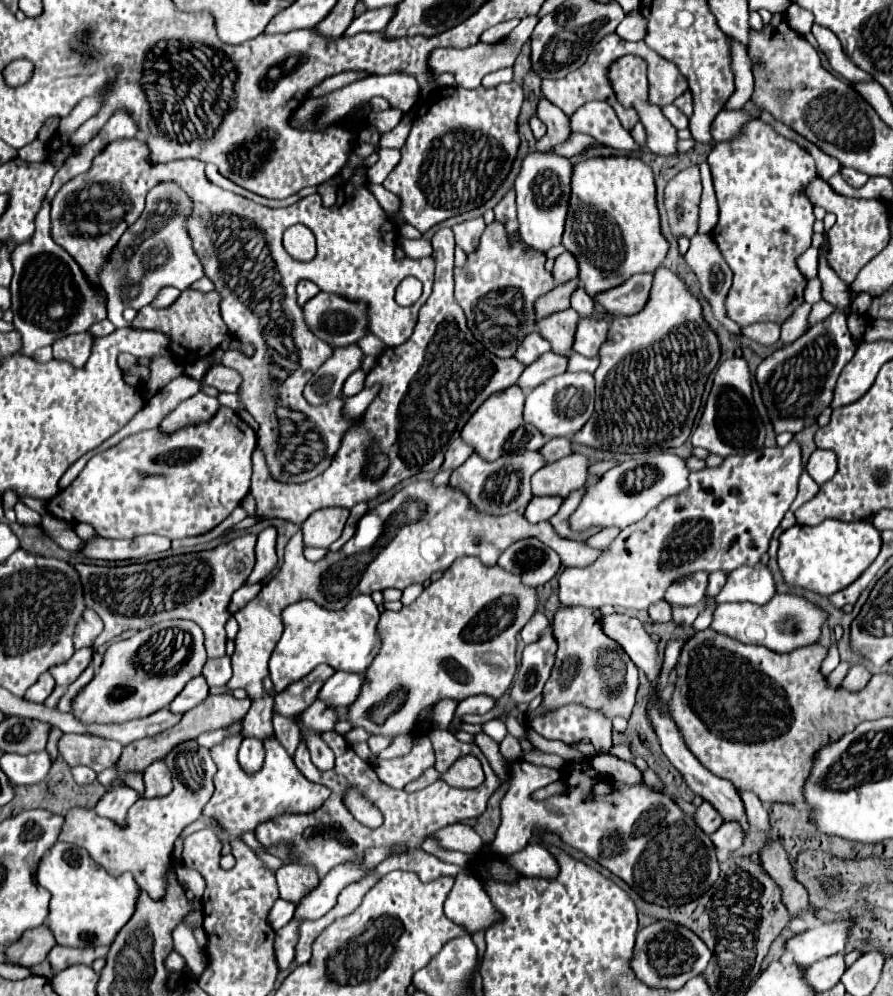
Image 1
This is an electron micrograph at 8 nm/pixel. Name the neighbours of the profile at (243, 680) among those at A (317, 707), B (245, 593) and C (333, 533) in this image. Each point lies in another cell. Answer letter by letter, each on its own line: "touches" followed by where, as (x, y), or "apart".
A: apart
B: touches (249, 601)
C: touches (302, 537)

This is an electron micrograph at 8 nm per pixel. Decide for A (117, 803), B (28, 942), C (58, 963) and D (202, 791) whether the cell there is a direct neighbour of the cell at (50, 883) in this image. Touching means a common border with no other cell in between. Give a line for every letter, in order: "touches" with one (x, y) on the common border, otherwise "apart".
A: apart
B: touches (51, 932)
C: touches (81, 948)
D: touches (100, 864)

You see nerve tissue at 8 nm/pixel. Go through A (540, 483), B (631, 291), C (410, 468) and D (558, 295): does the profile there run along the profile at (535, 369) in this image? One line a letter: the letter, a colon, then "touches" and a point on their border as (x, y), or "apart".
A: apart
B: apart
C: touches (519, 375)
D: apart

